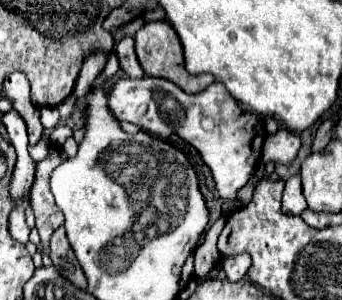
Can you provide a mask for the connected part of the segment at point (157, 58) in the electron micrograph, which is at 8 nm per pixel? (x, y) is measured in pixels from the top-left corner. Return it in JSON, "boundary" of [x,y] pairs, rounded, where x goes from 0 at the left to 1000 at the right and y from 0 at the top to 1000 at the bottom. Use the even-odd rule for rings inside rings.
{"boundary":[[[462,67],[462,73],[433,73],[421,80],[398,120],[398,187],[409,200],[409,220],[421,227],[427,253],[462,253],[462,260],[485,260],[497,273],[509,273],[515,287],[526,287],[538,307],[550,313],[579,313],[591,307],[602,287],[614,287],[626,273],[626,260],[614,247],[585,247],[585,253],[561,253],[544,240],[538,227],[538,193],[532,193],[532,147],[520,133],[520,113],[509,107],[509,93],[480,73],[480,67]]]}

